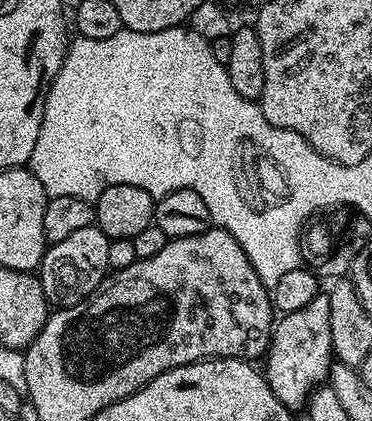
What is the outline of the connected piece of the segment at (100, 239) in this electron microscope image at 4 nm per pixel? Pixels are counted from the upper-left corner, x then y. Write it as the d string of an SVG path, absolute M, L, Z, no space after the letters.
M93 226L70 234L70 238L62 238L62 242L51 245L45 251L38 269L38 279L48 296L49 305L69 308L85 300L103 285L110 272L106 258L108 242L108 235L101 228Z

